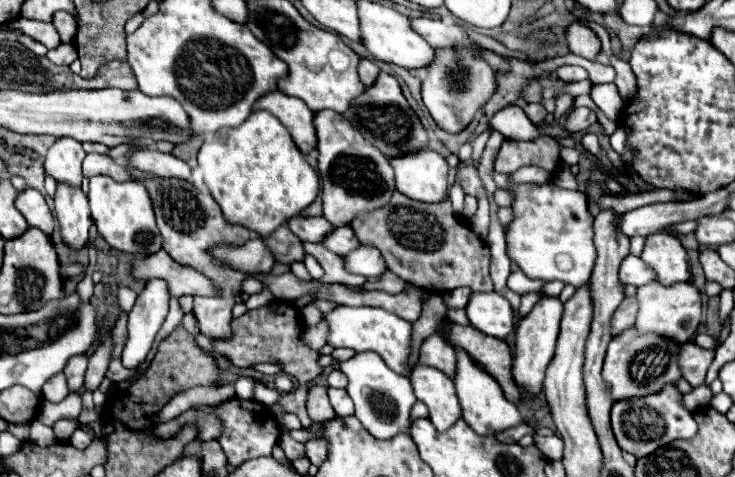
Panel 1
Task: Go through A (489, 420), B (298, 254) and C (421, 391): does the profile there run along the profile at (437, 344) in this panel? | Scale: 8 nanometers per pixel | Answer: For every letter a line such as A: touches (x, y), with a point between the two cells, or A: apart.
A: touches (455, 360)
B: apart
C: touches (436, 367)

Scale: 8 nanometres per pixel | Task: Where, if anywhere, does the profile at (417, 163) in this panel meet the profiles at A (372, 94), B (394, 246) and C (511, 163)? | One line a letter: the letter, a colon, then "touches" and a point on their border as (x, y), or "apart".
A: touches (408, 153)
B: touches (420, 200)
C: apart

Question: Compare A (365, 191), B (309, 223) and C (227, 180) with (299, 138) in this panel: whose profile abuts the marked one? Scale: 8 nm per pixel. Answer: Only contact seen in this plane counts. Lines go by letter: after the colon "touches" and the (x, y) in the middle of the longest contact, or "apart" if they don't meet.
A: touches (315, 131)
B: apart
C: touches (285, 128)

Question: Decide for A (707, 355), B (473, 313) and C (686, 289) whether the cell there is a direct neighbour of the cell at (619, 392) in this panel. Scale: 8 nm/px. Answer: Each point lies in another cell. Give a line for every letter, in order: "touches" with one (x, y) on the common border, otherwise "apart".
A: touches (678, 361)
B: apart
C: touches (658, 334)

